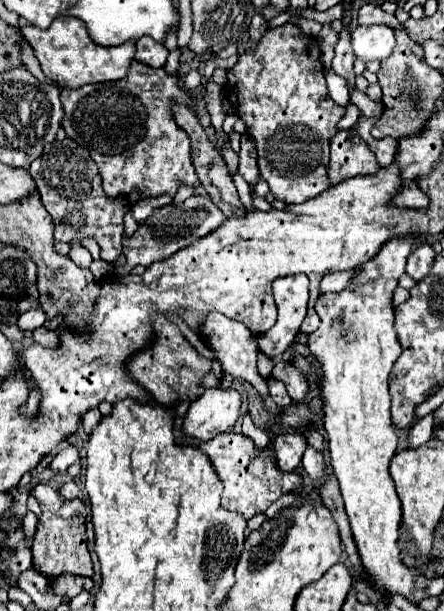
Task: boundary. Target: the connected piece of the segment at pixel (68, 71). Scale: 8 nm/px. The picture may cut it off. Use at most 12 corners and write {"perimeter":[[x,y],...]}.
{"perimeter":[[84,22],[20,28],[58,86],[118,80],[134,42],[98,46]]}

